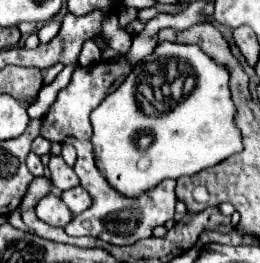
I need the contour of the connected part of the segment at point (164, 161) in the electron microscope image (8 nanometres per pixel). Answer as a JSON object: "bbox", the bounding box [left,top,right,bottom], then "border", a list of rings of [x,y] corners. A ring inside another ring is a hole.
{"bbox":[90,44,242,198],"border":[[[160,44],[102,100],[90,114],[90,122],[94,128],[96,168],[108,184],[126,198],[154,190],[164,178],[194,176],[242,148],[240,132],[234,126],[228,70],[212,62],[212,58],[194,44]],[[156,82],[164,82],[164,98],[156,94]],[[140,134],[152,138],[144,150],[136,146]]]}

